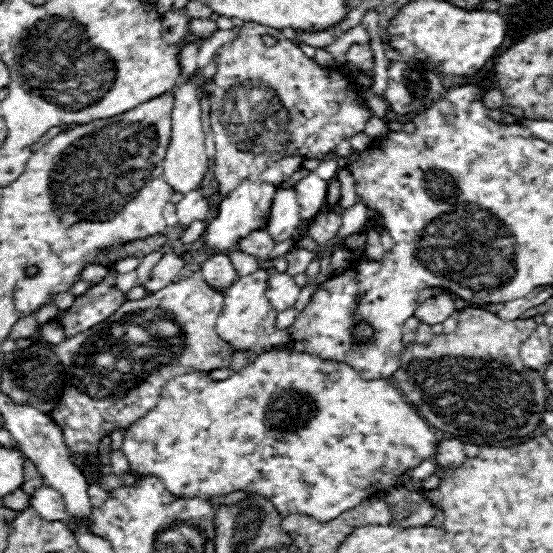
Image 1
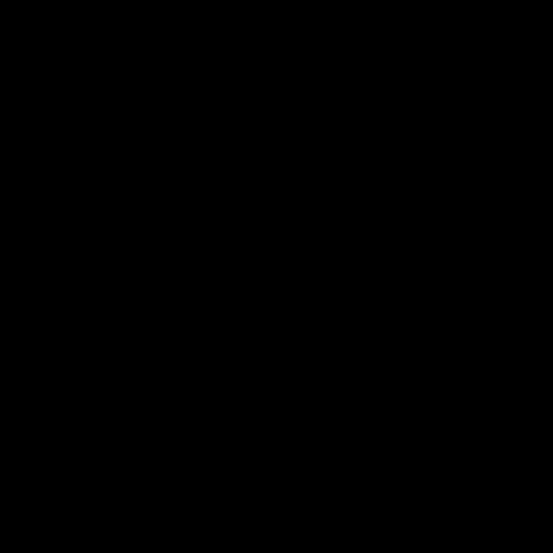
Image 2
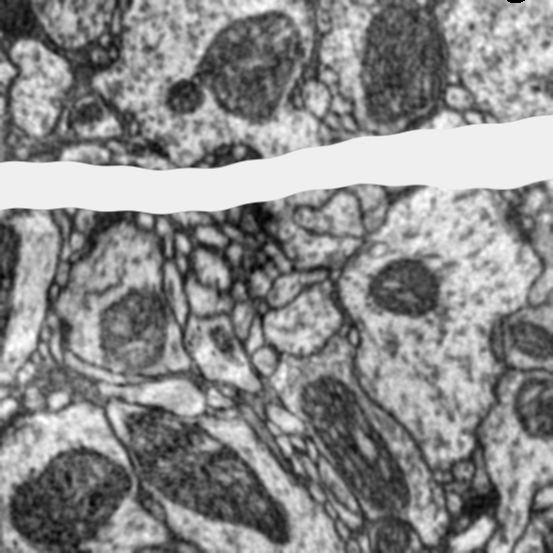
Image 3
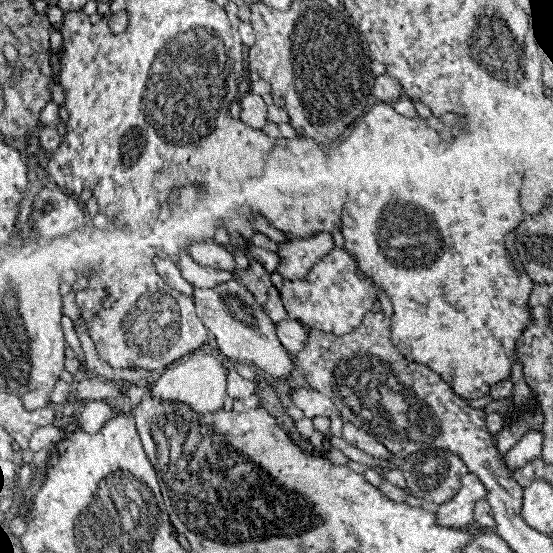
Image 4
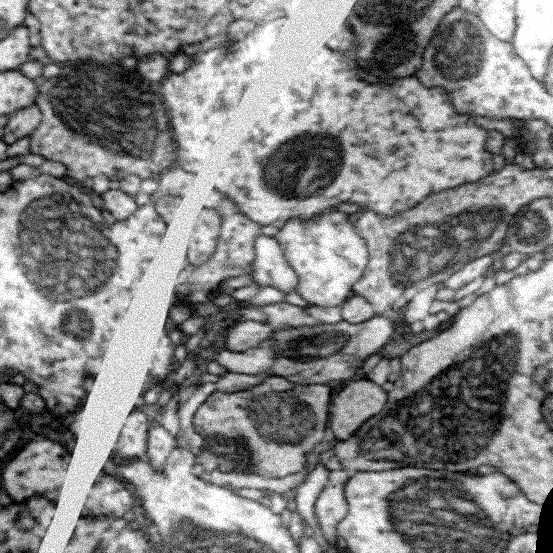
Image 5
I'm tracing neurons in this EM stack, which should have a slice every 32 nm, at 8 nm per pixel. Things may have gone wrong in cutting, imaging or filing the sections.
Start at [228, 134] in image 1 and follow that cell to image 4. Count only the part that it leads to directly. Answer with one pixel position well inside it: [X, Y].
[134, 318]

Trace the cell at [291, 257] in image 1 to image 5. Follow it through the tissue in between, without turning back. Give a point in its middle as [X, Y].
[271, 294]

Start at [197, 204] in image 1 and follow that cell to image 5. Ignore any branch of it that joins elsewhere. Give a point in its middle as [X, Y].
[380, 375]

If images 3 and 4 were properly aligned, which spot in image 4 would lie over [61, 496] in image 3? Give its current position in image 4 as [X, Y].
[111, 522]

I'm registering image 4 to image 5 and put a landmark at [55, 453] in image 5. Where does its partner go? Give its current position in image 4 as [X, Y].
[16, 181]

